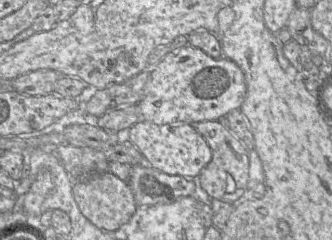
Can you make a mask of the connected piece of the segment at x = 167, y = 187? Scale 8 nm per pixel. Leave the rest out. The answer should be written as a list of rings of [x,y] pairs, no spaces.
[[[131,166],[128,180],[137,207],[171,203],[184,196],[195,194],[192,178],[169,175],[152,166]]]

